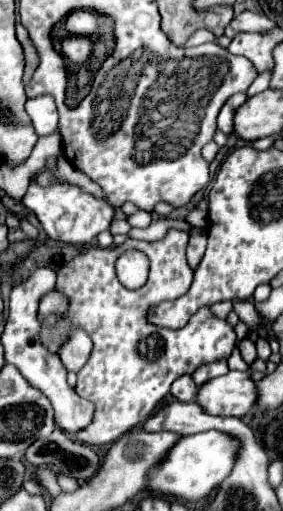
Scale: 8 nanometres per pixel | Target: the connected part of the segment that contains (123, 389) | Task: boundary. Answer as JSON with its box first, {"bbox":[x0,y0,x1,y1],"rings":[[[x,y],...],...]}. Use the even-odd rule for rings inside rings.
{"bbox":[42,229,236,445],"rings":[[[168,229],[166,237],[160,241],[138,241],[128,239],[120,247],[110,249],[88,249],[70,263],[64,263],[57,271],[56,289],[68,293],[72,305],[64,319],[54,329],[42,327],[44,345],[58,355],[60,345],[72,323],[78,323],[88,331],[94,341],[92,355],[88,363],[78,371],[76,393],[82,399],[94,403],[94,417],[86,429],[76,433],[76,441],[88,445],[104,445],[116,441],[122,433],[144,423],[162,397],[170,391],[170,385],[182,377],[192,375],[198,367],[228,359],[234,349],[236,333],[234,329],[218,319],[210,305],[204,305],[190,317],[190,325],[182,329],[162,329],[146,321],[148,307],[158,301],[178,299],[188,293],[190,265],[186,261],[188,233],[178,229]],[[128,249],[142,249],[150,259],[150,277],[142,289],[130,291],[116,277],[116,259]]]}

